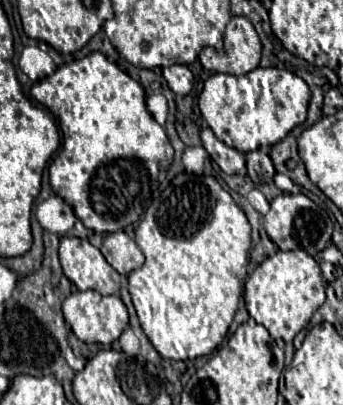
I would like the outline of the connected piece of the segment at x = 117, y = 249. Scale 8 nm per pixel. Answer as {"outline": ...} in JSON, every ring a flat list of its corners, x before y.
{"outline":[[114,231,104,239,104,245,100,247,106,261,120,273,128,275,130,271,144,265,144,255,138,249,134,237,126,231]]}

